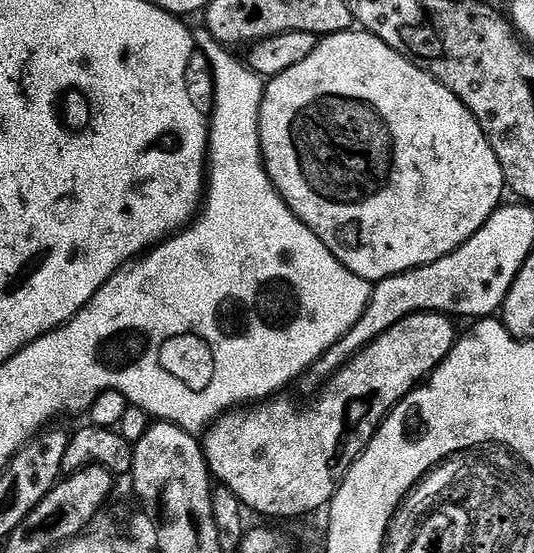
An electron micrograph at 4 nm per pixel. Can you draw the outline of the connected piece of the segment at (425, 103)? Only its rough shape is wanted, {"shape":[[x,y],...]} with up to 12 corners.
{"shape":[[363,30],[267,81],[264,169],[342,266],[501,207],[472,111]]}

